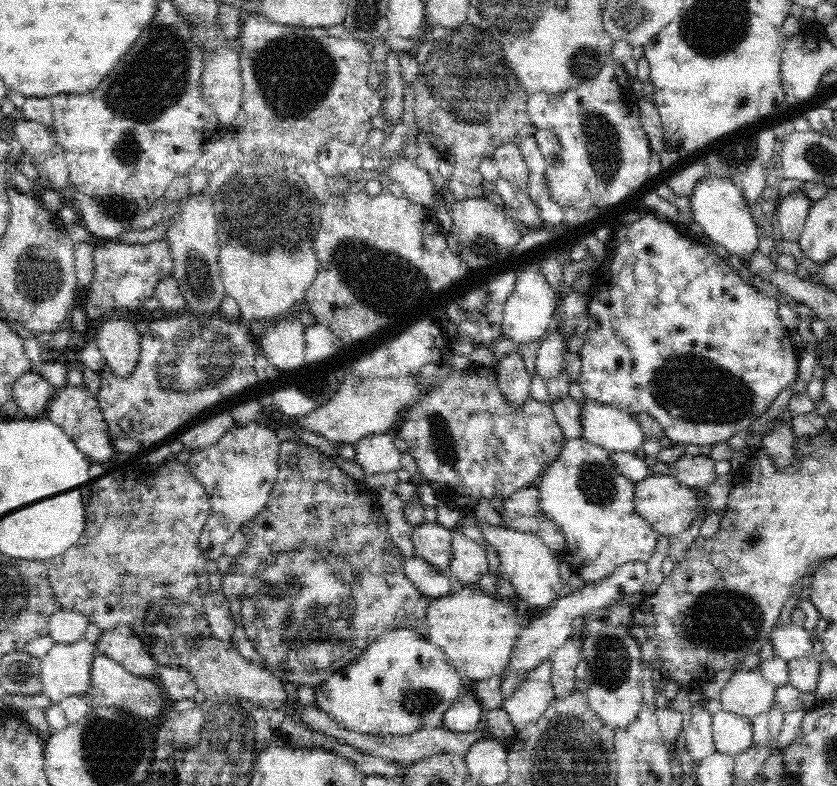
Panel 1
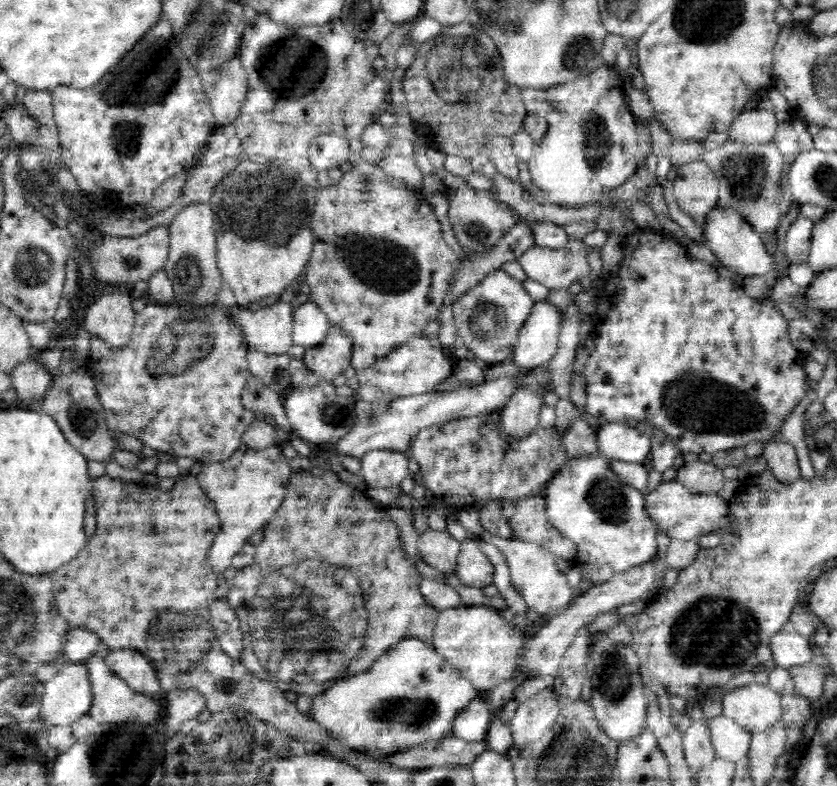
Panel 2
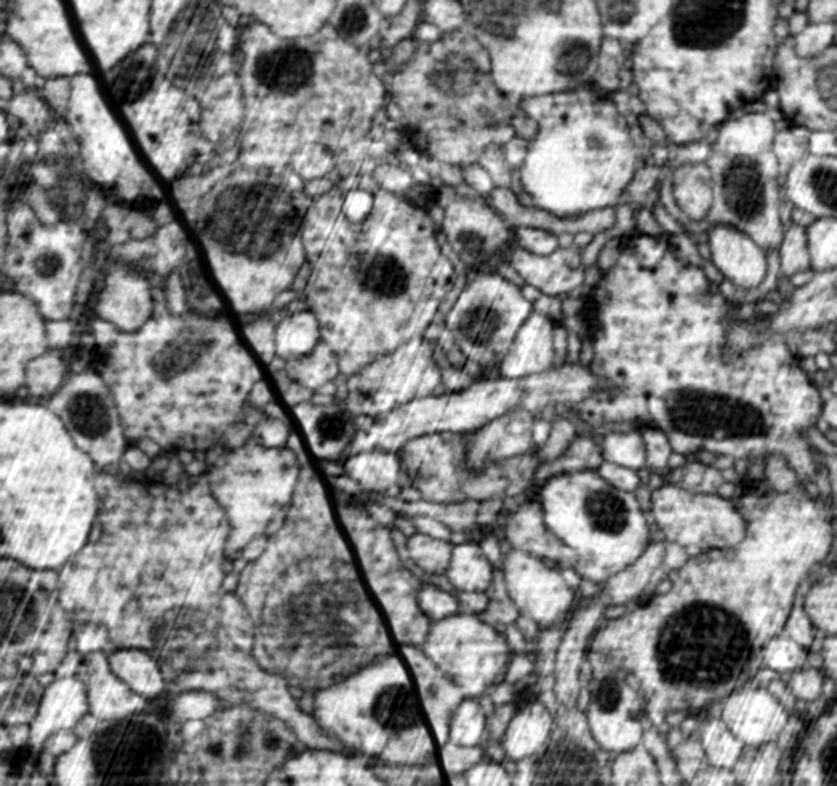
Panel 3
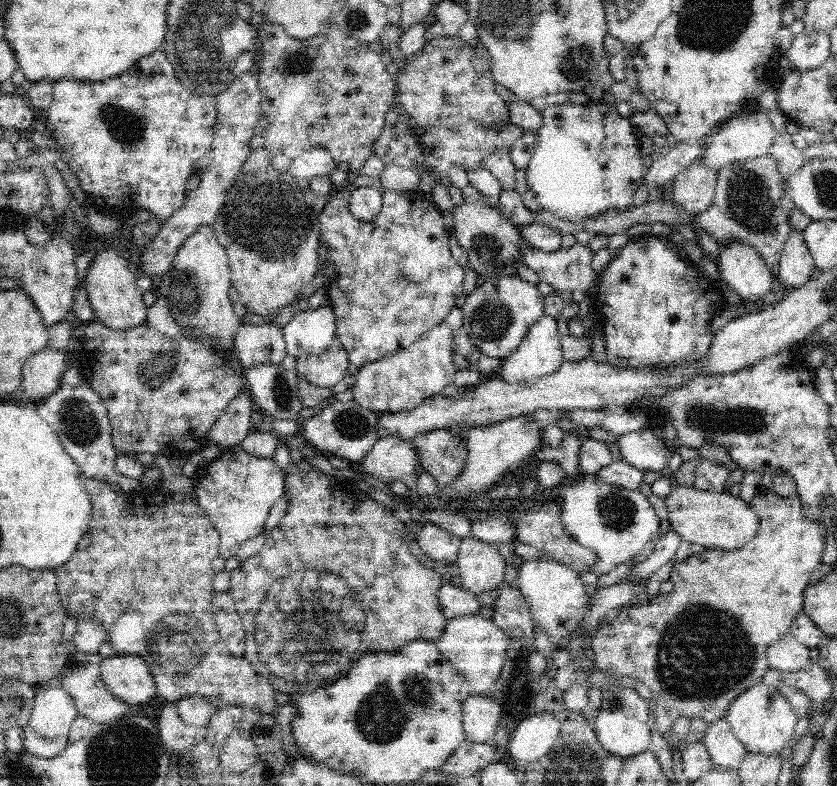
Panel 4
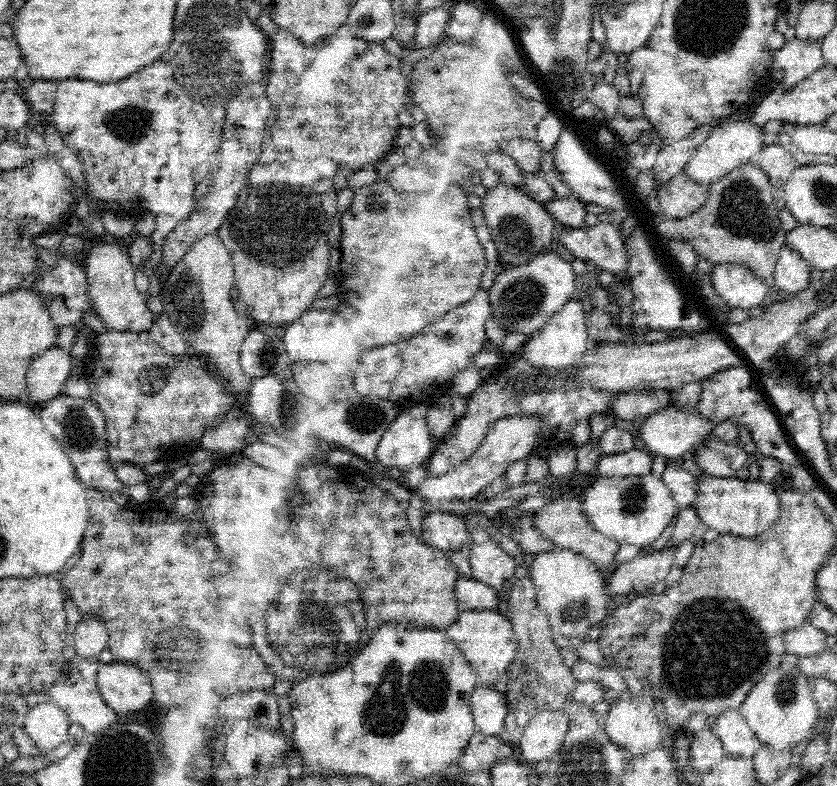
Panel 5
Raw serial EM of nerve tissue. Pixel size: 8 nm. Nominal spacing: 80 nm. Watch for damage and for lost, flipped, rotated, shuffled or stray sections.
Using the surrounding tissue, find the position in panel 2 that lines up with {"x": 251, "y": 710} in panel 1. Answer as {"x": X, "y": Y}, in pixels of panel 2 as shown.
{"x": 256, "y": 720}

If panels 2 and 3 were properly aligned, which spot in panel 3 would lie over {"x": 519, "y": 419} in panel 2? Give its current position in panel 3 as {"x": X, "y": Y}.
{"x": 510, "y": 423}

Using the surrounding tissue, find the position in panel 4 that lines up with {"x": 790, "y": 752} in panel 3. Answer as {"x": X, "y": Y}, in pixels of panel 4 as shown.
{"x": 795, "y": 749}

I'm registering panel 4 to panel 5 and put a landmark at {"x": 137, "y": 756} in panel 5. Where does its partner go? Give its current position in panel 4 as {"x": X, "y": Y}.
{"x": 139, "y": 750}

